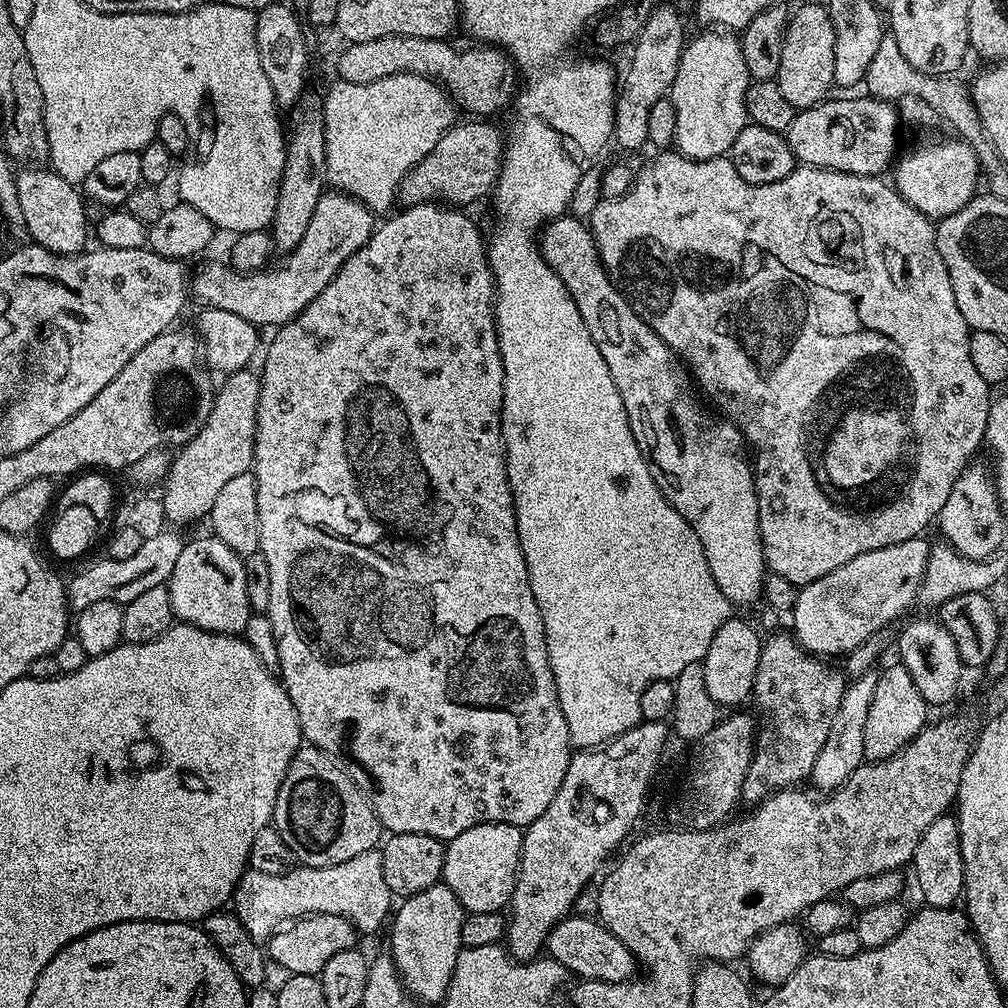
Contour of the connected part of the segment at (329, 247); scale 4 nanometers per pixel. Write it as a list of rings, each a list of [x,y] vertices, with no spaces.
[[[339,190],[325,191],[318,206],[314,206],[314,218],[310,218],[310,226],[306,230],[306,234],[302,234],[302,242],[298,242],[295,250],[283,257],[284,264],[278,265],[277,268],[269,266],[258,272],[238,272],[228,262],[204,264],[191,277],[191,299],[197,300],[197,305],[205,308],[230,310],[230,314],[238,314],[238,318],[246,318],[246,322],[257,326],[288,324],[298,314],[302,314],[302,310],[306,306],[310,306],[310,302],[314,302],[314,298],[318,298],[318,294],[322,294],[322,290],[326,290],[326,286],[330,286],[330,282],[338,274],[338,270],[342,270],[346,258],[350,258],[350,254],[357,252],[372,237],[374,227],[372,215],[374,215],[373,209],[367,208],[361,200],[347,196]]]

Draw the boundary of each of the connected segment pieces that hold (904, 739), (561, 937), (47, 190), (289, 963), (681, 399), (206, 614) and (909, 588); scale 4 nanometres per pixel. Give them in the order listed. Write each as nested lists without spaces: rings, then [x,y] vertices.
[[[893,662],[885,672],[878,675],[878,686],[874,690],[874,702],[870,702],[870,714],[866,714],[866,742],[864,754],[869,761],[884,760],[906,746],[929,723],[930,705],[918,694],[914,678],[899,662]]]
[[[569,914],[552,927],[548,936],[546,952],[553,960],[557,960],[565,973],[576,975],[580,980],[596,980],[599,984],[611,986],[621,984],[623,980],[631,980],[637,975],[638,961],[628,947],[610,930],[591,916]]]
[[[48,166],[21,167],[16,173],[16,181],[18,182],[18,199],[22,206],[22,218],[26,218],[26,230],[31,243],[40,244],[51,252],[75,254],[85,251],[87,244],[84,243],[90,240],[90,220],[88,224],[88,216],[84,213],[86,200],[81,189],[75,184],[66,182],[66,178],[62,178]]]
[[[314,914],[293,920],[281,927],[266,941],[266,956],[273,965],[285,968],[285,973],[294,976],[319,977],[322,966],[334,958],[334,954],[342,954],[342,950],[357,947],[358,933],[354,925],[338,914]]]
[[[565,214],[548,221],[547,224],[543,225],[541,232],[538,236],[538,243],[540,252],[544,255],[544,261],[555,270],[558,274],[558,278],[562,278],[562,282],[566,286],[570,298],[578,306],[578,314],[582,314],[582,322],[586,322],[586,330],[590,330],[590,338],[594,338],[594,346],[598,346],[598,350],[602,350],[602,358],[606,358],[606,366],[610,366],[610,378],[614,378],[614,386],[618,386],[618,394],[622,394],[622,406],[626,406],[626,414],[630,418],[630,426],[632,427],[634,438],[643,452],[650,457],[651,463],[660,471],[656,478],[658,486],[660,487],[660,495],[668,499],[668,503],[674,506],[674,510],[678,514],[682,514],[687,528],[694,530],[694,534],[698,534],[698,542],[702,542],[702,550],[706,554],[706,562],[710,566],[710,574],[714,574],[714,582],[718,582],[722,594],[726,594],[728,601],[730,601],[733,606],[752,604],[755,600],[759,601],[764,591],[766,565],[764,563],[760,527],[758,526],[756,473],[754,471],[753,461],[750,459],[749,449],[746,447],[744,435],[741,434],[739,428],[737,428],[731,420],[721,418],[719,415],[716,415],[717,417],[711,416],[711,414],[700,405],[701,397],[694,387],[694,381],[684,361],[677,357],[670,346],[666,346],[666,342],[662,342],[662,338],[658,338],[658,334],[654,334],[654,330],[650,330],[647,320],[637,311],[632,301],[620,291],[616,281],[613,280],[612,277],[609,276],[608,271],[605,270],[604,263],[600,260],[600,252],[596,248],[596,240],[592,237],[591,227],[589,227],[583,219],[577,218],[571,214]]]
[[[205,534],[197,540],[189,539],[182,554],[178,554],[178,563],[174,566],[174,574],[170,574],[167,586],[172,615],[177,621],[227,636],[243,633],[250,615],[244,557],[234,554],[234,550],[230,550],[230,546],[217,536]]]
[[[924,538],[882,546],[882,550],[866,550],[866,554],[850,558],[846,566],[830,570],[826,578],[803,585],[790,613],[791,631],[800,647],[821,658],[844,658],[880,634],[876,632],[898,619],[915,602],[916,595],[921,595],[929,551],[930,544]]]

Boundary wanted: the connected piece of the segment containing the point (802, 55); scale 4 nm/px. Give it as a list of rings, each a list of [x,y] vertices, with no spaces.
[[[823,3],[804,4],[789,15],[784,25],[782,58],[775,81],[786,102],[798,110],[812,108],[831,93],[828,91],[834,88],[834,26]]]

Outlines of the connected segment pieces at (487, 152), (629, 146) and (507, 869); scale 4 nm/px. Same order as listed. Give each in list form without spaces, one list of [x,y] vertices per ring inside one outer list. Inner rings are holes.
[[[476,122],[480,124],[453,123],[451,128],[440,133],[434,150],[430,150],[422,159],[403,173],[400,184],[400,200],[404,208],[413,208],[415,204],[431,204],[443,202],[448,206],[468,206],[475,200],[480,200],[484,195],[491,193],[496,187],[496,179],[500,176],[500,165],[504,162],[505,137],[490,122]]]
[[[671,4],[661,8],[653,7],[649,17],[637,38],[633,41],[632,56],[622,78],[615,106],[615,126],[613,141],[626,150],[636,150],[645,147],[648,141],[647,120],[650,119],[651,107],[667,97],[678,70],[678,62],[684,51],[686,35],[684,36],[683,17]]]
[[[476,824],[447,841],[442,880],[454,890],[465,913],[500,912],[509,907],[520,869],[523,841],[523,831],[513,824]]]

